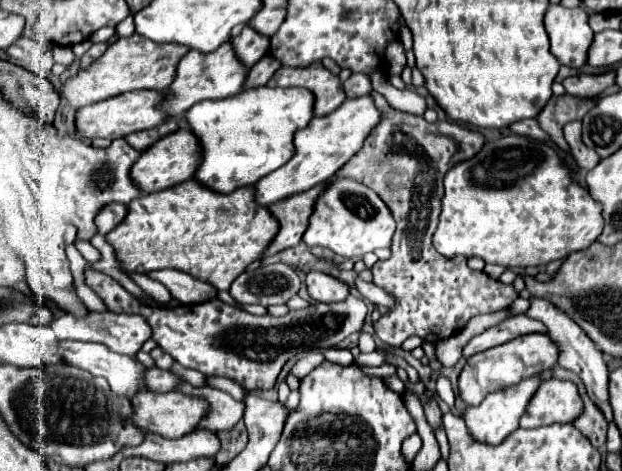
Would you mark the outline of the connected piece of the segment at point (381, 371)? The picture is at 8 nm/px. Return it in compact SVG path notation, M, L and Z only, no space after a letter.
M382 364L382 366L376 366L376 368L370 368L370 366L358 366L358 368L362 368L362 372L366 372L366 376L378 376L378 378L396 374L394 364Z

